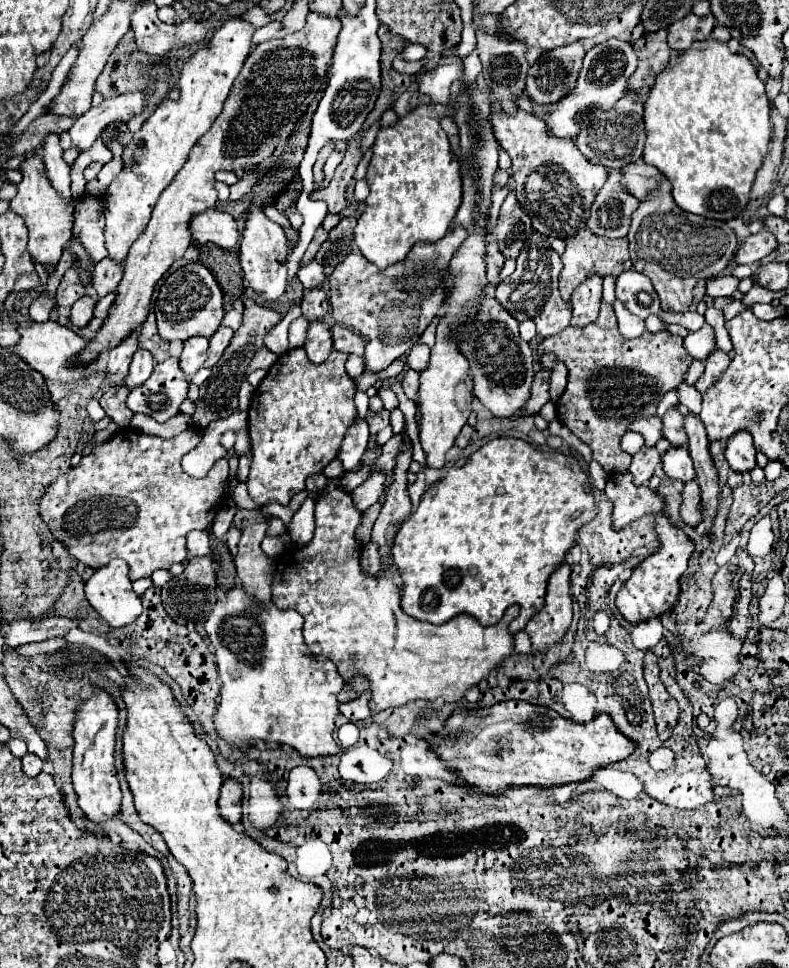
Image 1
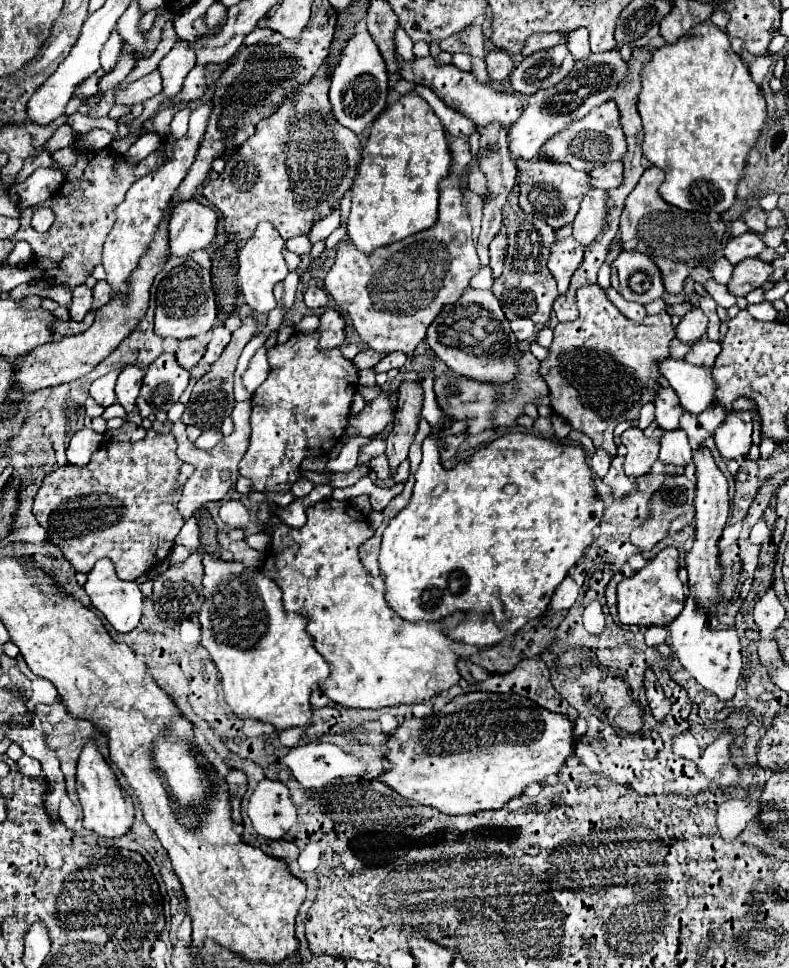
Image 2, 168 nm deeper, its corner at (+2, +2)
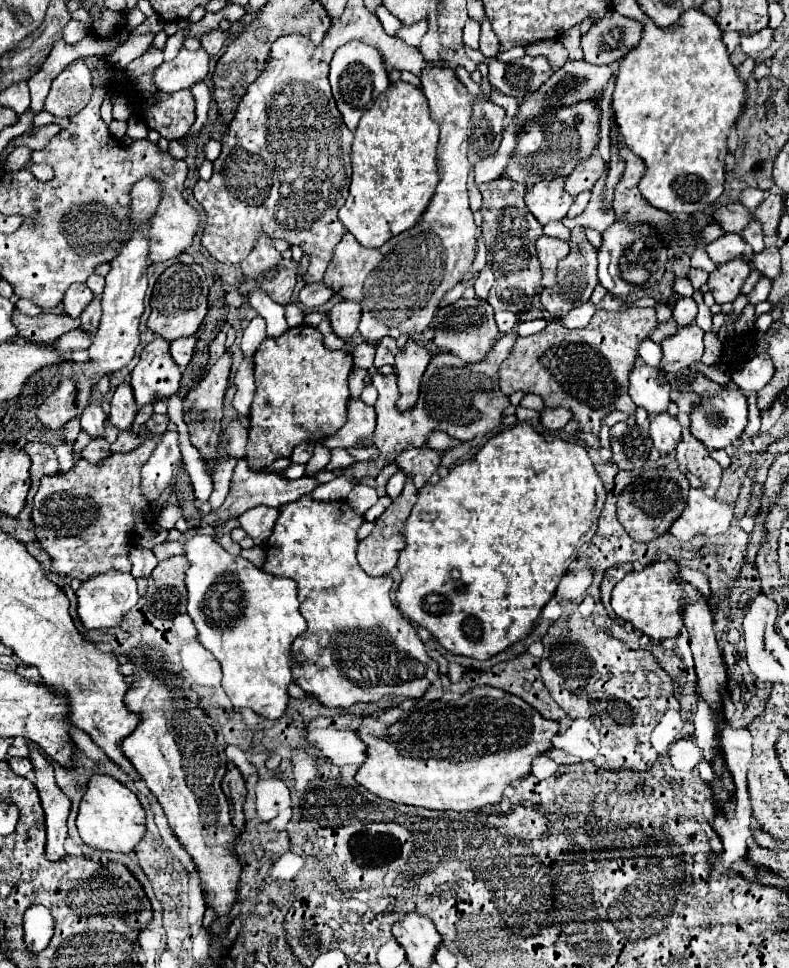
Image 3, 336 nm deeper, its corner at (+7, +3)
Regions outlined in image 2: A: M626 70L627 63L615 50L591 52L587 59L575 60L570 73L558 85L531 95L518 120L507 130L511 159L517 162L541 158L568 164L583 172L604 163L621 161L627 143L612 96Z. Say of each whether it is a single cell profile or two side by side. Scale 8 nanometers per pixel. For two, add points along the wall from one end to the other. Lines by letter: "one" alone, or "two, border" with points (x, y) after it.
A: two, border (611, 100), (595, 106), (550, 137), (539, 148), (539, 157)

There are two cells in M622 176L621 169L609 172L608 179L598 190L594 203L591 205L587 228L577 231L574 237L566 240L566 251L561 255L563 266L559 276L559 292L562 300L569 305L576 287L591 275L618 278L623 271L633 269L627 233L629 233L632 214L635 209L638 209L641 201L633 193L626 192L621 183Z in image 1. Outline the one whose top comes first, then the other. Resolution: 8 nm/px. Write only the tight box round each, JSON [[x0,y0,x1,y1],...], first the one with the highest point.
[[587,169,641,239],[559,228,633,305]]

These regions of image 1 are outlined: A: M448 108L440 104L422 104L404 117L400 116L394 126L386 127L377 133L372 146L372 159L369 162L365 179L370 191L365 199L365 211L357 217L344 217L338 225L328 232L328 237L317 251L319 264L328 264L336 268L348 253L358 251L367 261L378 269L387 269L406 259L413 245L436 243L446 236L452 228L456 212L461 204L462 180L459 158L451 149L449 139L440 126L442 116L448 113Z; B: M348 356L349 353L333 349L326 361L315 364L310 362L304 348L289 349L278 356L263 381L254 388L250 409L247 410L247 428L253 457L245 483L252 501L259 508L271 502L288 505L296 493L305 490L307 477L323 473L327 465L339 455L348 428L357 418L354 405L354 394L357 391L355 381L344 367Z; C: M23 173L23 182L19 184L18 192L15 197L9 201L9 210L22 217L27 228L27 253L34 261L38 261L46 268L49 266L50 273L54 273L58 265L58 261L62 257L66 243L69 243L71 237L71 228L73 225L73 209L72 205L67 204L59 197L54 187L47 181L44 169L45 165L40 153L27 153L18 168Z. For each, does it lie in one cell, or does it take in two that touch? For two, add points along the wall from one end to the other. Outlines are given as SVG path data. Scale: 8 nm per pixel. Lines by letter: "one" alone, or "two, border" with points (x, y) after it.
A: two, border (358, 218), (352, 233), (354, 244), (358, 250)
B: one
C: one

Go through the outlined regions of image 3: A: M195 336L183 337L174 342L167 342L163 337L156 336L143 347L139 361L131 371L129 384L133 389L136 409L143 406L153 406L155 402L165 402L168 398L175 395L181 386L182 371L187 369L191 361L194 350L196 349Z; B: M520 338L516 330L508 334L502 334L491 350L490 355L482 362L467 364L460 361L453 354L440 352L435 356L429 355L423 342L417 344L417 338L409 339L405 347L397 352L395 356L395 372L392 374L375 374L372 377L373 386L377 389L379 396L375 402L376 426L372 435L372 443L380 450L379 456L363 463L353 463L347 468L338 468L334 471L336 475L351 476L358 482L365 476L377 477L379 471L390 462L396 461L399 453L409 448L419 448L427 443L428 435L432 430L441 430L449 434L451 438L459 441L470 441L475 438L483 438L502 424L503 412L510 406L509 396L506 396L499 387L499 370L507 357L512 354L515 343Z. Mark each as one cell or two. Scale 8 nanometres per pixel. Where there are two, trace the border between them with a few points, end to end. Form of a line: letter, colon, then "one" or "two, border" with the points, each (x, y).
A: two, border (170, 343), (170, 355), (181, 371)
B: two, border (432, 356), (424, 370), (417, 400), (405, 412), (395, 408), (398, 391), (394, 373)

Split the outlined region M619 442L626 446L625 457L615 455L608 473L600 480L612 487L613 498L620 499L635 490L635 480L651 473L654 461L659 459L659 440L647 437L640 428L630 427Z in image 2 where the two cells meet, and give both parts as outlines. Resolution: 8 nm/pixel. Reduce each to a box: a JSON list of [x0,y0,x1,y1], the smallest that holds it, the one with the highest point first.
[[619,427,659,481],[600,455,635,499]]

